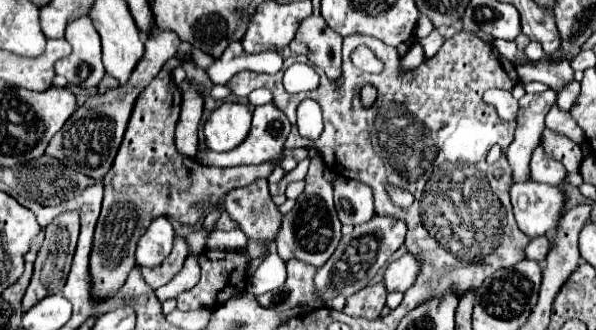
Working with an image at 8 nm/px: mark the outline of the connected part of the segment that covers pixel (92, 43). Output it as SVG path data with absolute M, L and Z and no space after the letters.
M89 17L75 19L65 29L65 39L73 47L71 55L55 63L55 73L67 77L77 87L97 87L105 75L101 63L101 41Z

